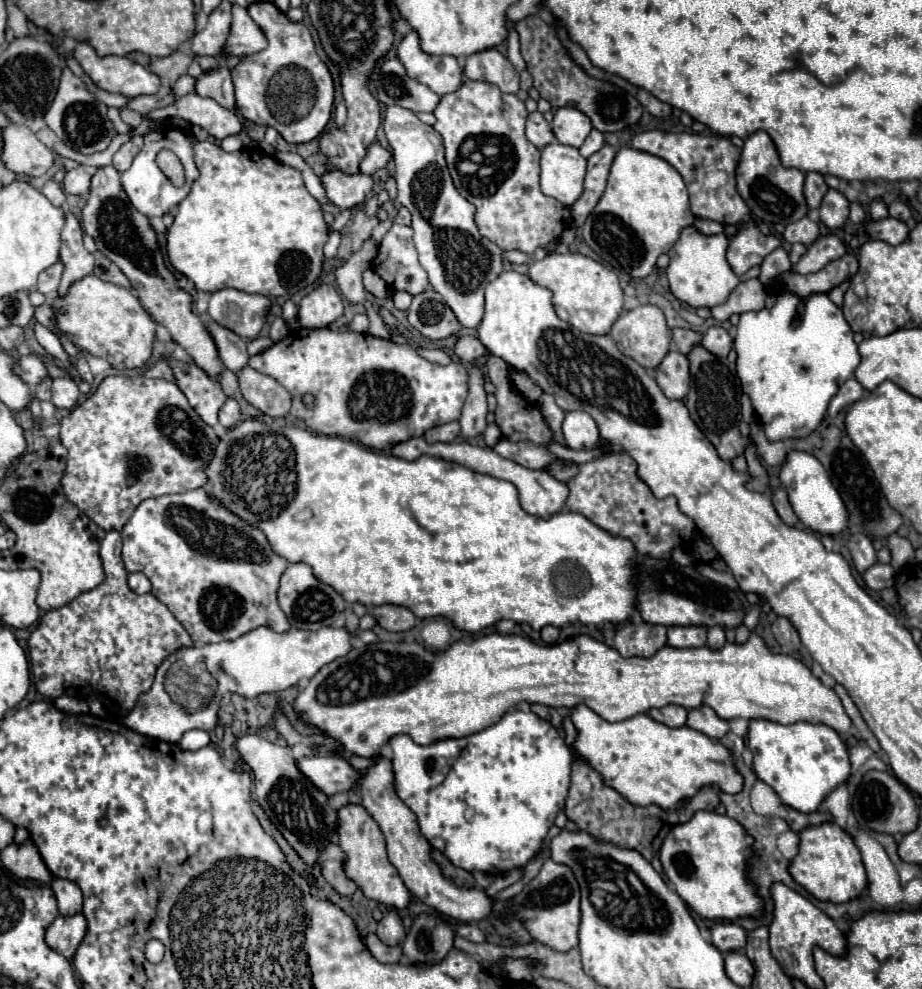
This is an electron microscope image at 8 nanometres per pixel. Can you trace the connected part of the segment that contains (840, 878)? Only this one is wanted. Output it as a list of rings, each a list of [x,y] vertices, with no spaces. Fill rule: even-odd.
[[[824,822],[800,832],[800,852],[790,864],[790,874],[800,886],[824,902],[848,902],[860,896],[868,886],[860,850],[854,838],[836,822]]]

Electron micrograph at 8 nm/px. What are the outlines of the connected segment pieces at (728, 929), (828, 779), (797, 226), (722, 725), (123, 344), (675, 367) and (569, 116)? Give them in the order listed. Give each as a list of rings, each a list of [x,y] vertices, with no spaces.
[[[718,922],[712,928],[712,944],[720,952],[742,950],[746,946],[746,936],[748,932],[734,922]]]
[[[752,720],[748,748],[754,754],[754,772],[776,790],[784,804],[798,812],[816,812],[824,798],[850,778],[846,740],[826,724],[794,722],[788,726],[770,720]]]
[[[802,218],[798,222],[792,222],[786,226],[784,230],[784,240],[790,242],[790,244],[796,244],[796,242],[802,242],[806,246],[810,246],[816,238],[820,236],[820,228],[816,222],[812,222],[810,218]]]
[[[700,706],[700,708],[690,710],[686,726],[706,734],[712,740],[720,740],[728,732],[728,722],[718,718],[716,712],[712,708],[708,708],[708,706]]]
[[[86,276],[74,282],[68,296],[54,302],[58,328],[74,346],[88,350],[92,356],[106,358],[114,368],[140,368],[152,356],[152,342],[156,338],[156,322],[142,308],[140,300],[126,288],[104,282],[96,276]]]
[[[670,350],[656,368],[656,382],[668,398],[684,400],[690,386],[688,358],[676,350]]]
[[[558,108],[552,120],[552,130],[558,142],[580,148],[592,130],[592,124],[582,112],[578,112],[578,108]]]

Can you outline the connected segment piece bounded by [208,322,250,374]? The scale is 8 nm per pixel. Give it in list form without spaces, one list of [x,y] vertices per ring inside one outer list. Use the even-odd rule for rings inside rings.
[[[208,322],[208,330],[218,346],[220,360],[228,370],[238,374],[248,364],[248,352],[246,352],[246,340],[242,340],[238,334],[230,332],[228,328],[222,328],[220,324]]]

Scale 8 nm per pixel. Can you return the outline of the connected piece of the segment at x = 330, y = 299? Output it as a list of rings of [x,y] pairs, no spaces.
[[[322,284],[306,294],[298,306],[300,326],[304,328],[326,328],[338,320],[344,312],[338,290],[330,284]]]

